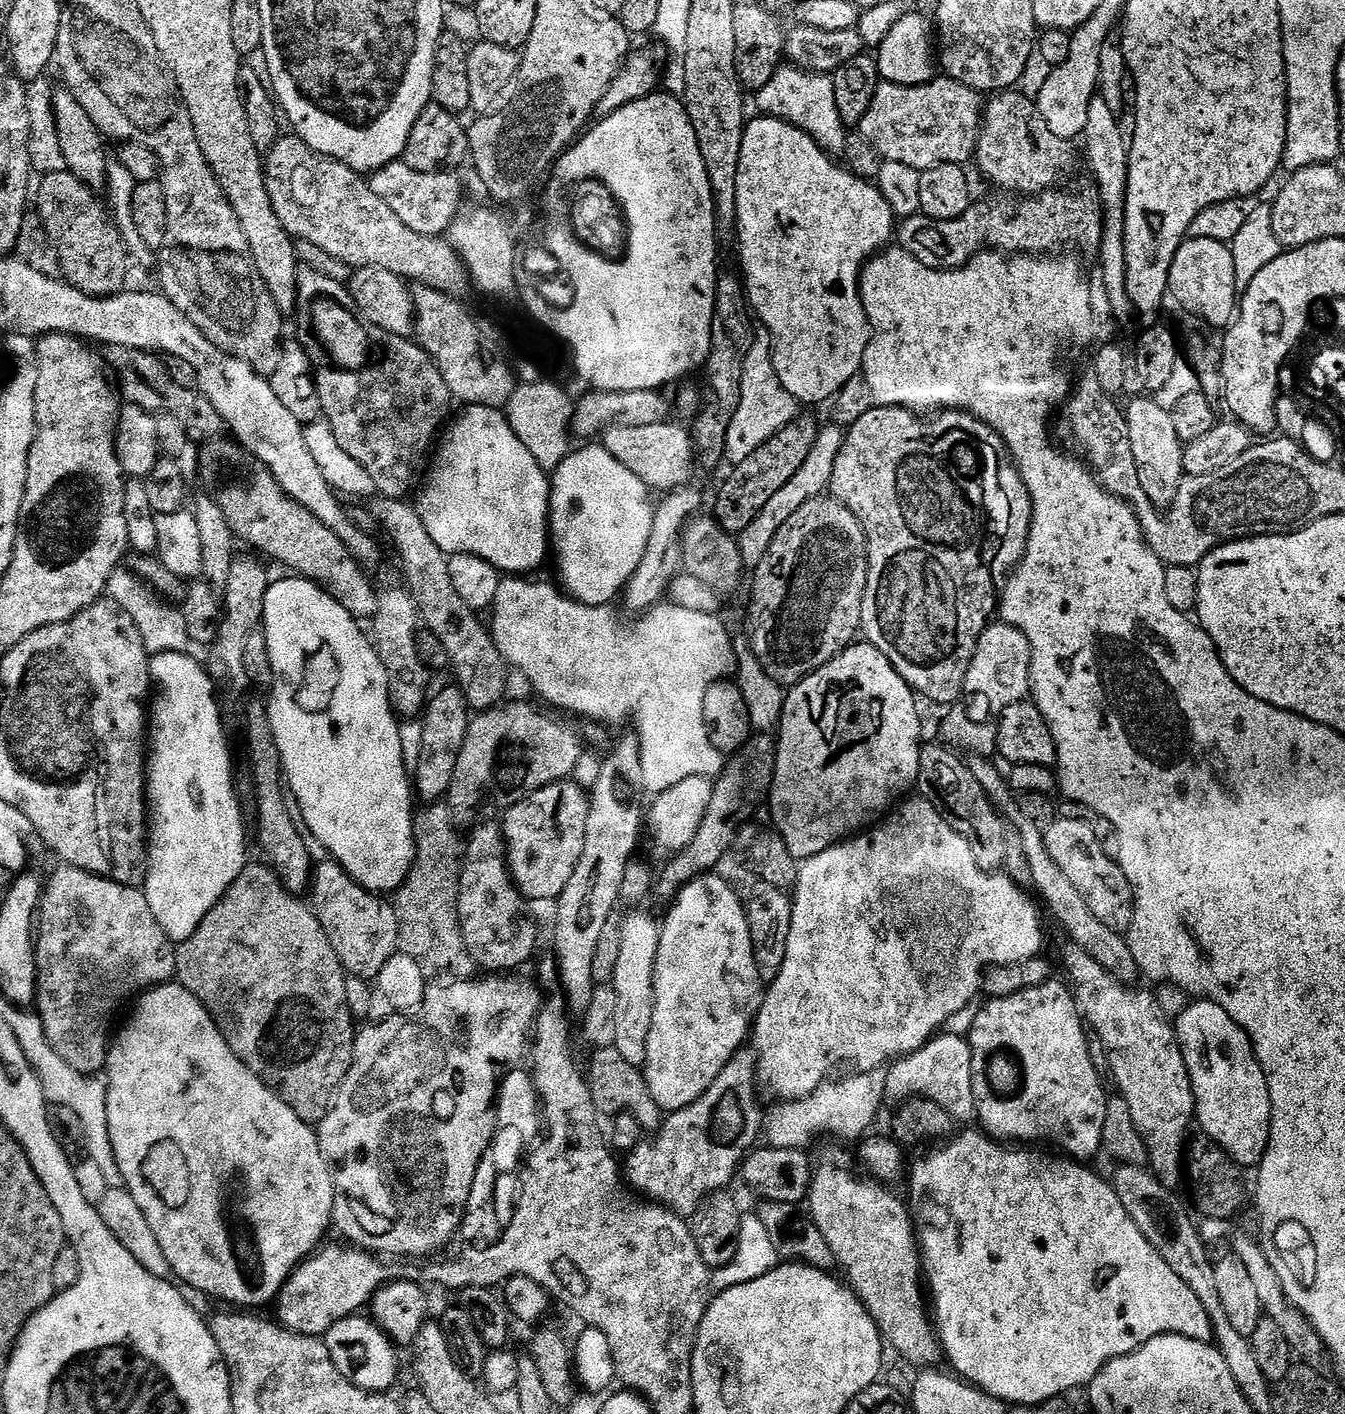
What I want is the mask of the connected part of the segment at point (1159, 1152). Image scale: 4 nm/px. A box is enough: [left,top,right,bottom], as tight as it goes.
[1064,942,1196,1189]

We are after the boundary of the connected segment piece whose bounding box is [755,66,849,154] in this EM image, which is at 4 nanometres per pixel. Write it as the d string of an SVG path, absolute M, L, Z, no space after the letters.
M795 67L777 68L774 78L770 78L770 82L766 82L766 86L762 86L755 93L756 104L760 107L759 111L765 116L773 116L779 120L785 120L788 124L798 126L803 132L814 137L825 152L843 153L849 133L838 114L838 102L834 102L834 90L831 86L796 88L796 75L798 72Z

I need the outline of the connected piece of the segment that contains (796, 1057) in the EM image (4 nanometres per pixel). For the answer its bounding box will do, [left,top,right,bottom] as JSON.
[750,798,1045,1101]

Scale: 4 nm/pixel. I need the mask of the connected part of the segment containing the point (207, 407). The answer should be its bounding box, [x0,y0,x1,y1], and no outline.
[102,344,225,442]

